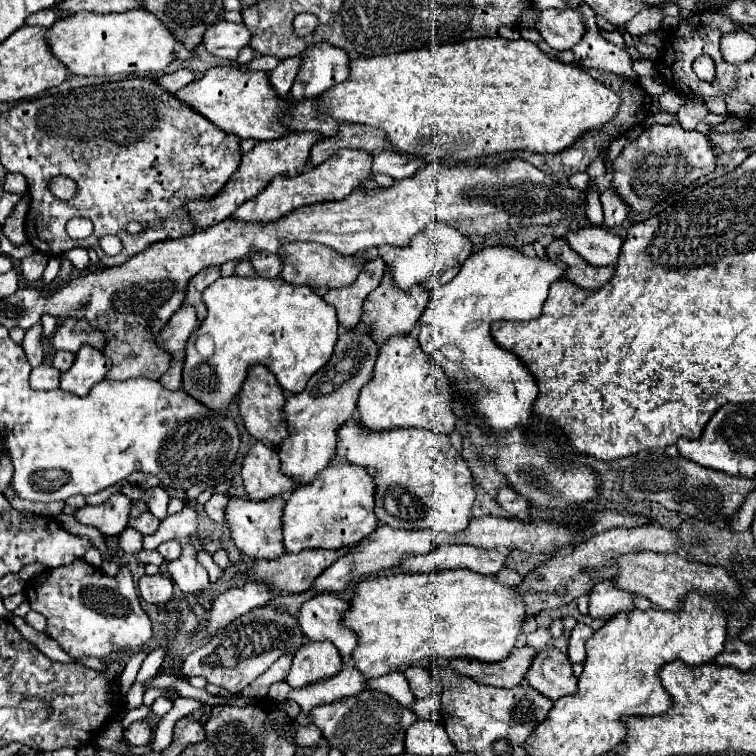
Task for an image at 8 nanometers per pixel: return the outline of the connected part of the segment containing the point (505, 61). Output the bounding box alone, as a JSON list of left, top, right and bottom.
[317,36,619,162]

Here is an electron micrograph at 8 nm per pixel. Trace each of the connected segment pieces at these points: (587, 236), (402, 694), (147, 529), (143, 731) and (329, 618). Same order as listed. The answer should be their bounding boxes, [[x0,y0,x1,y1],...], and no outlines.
[[569,226,623,266],[367,672,413,708],[129,512,159,534],[123,720,151,746],[299,594,357,662]]

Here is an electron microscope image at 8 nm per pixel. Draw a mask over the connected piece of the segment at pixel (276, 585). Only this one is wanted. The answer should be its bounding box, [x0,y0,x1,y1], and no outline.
[235,548,353,594]

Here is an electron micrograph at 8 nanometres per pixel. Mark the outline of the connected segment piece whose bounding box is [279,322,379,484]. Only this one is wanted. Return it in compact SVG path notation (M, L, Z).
M359 322L355 328L347 328L339 334L335 352L329 362L311 376L307 388L299 394L291 394L285 404L289 436L279 446L281 468L293 480L307 484L333 460L335 430L353 418L361 388L371 382L373 366L379 354L379 346L373 340L369 326Z

